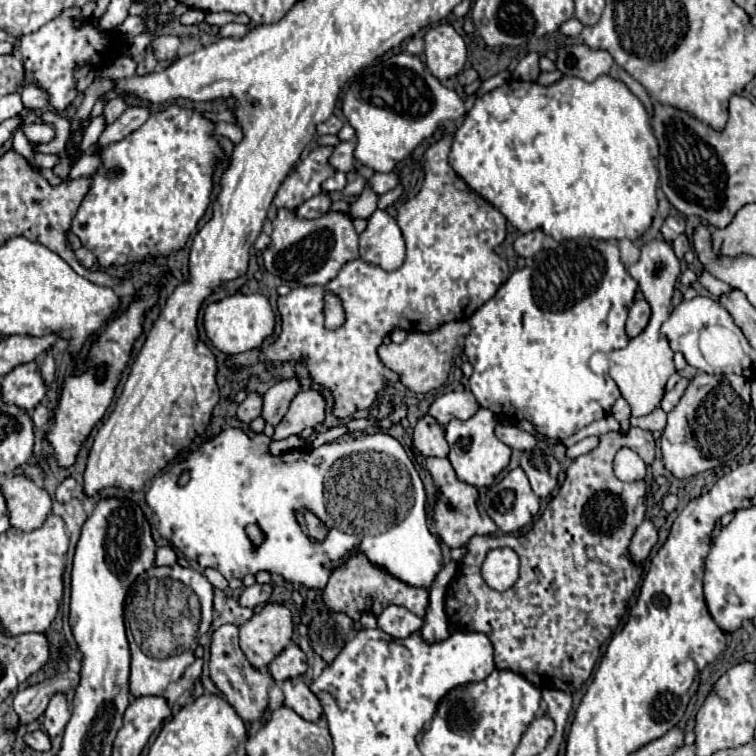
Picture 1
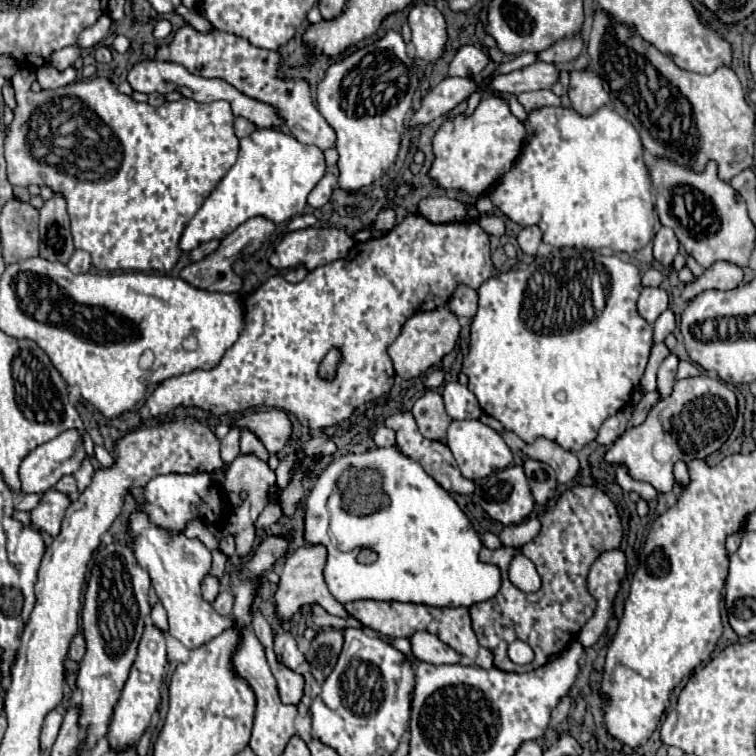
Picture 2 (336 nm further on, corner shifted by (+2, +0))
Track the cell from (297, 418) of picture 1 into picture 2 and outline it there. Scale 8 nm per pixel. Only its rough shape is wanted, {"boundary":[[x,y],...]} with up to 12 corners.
{"boundary":[[281,409],[247,413],[237,425],[251,429],[269,453],[279,453],[293,431]]}

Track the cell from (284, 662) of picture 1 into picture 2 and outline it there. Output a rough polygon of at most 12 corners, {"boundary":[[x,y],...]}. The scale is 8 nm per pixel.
{"boundary":[[291,633],[275,635],[275,655],[289,669],[305,657]]}

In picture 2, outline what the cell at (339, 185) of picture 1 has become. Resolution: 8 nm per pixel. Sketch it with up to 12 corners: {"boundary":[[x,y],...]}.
{"boundary":[[279,129],[241,139],[237,163],[189,221],[181,249],[263,215],[301,215],[321,149]]}

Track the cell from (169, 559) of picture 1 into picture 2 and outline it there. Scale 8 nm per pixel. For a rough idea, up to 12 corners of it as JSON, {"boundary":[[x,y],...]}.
{"boundary":[[160,601],[150,615],[161,631],[167,631],[167,613]]}

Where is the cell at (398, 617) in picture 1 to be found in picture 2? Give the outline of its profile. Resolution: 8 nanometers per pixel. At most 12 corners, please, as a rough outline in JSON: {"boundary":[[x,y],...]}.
{"boundary":[[433,633],[409,637],[411,653],[433,665],[459,663],[459,655]]}

